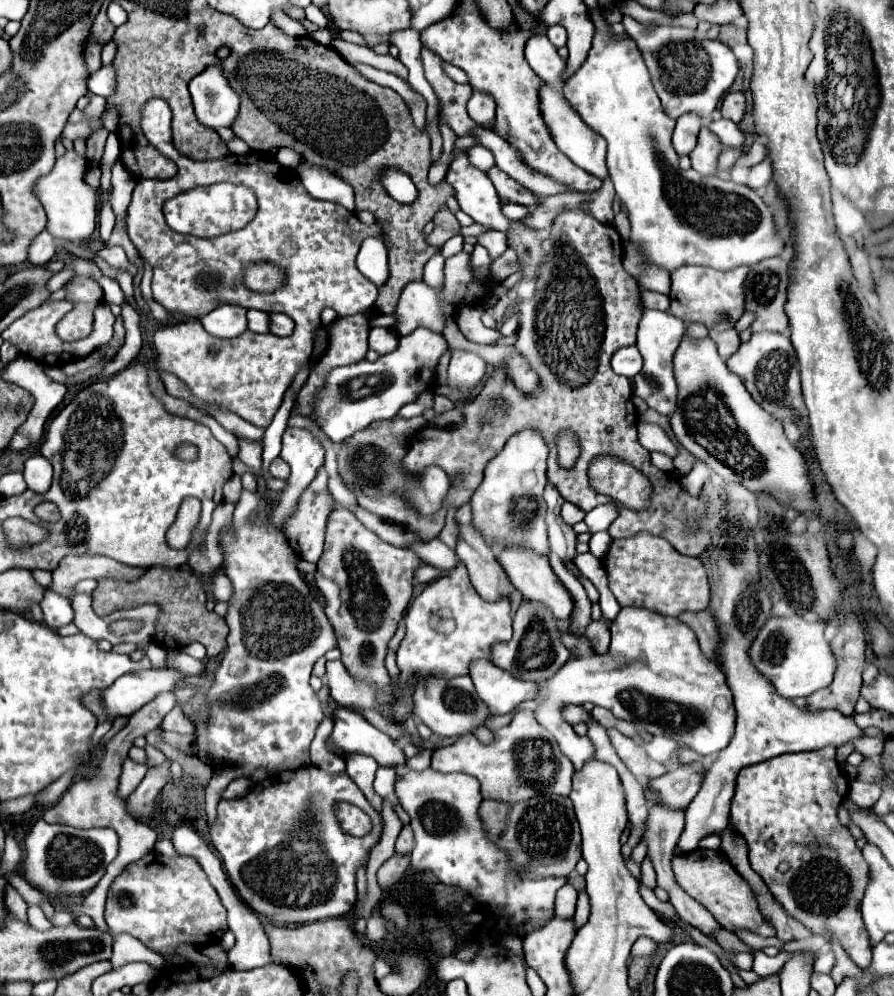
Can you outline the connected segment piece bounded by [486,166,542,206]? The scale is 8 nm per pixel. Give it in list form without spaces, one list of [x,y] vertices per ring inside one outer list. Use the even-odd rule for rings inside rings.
[[[492,166],[486,174],[492,180],[500,198],[506,198],[508,202],[516,202],[516,204],[524,204],[524,206],[542,204],[542,200],[536,194],[532,194],[530,190],[524,190],[524,186],[520,186],[514,178],[508,178],[508,174],[504,174],[498,166]]]

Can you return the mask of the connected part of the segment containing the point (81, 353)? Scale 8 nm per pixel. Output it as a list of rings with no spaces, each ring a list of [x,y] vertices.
[[[60,300],[60,302],[44,302],[42,306],[26,312],[22,318],[18,318],[16,322],[10,324],[10,328],[6,328],[2,332],[2,338],[4,340],[10,340],[18,350],[20,354],[28,356],[28,358],[34,358],[42,364],[64,364],[64,362],[70,362],[70,360],[76,360],[76,358],[84,358],[88,354],[92,354],[96,348],[100,348],[102,344],[106,344],[110,338],[112,338],[112,326],[114,326],[114,316],[110,312],[110,308],[106,304],[98,304],[96,306],[96,314],[100,316],[100,326],[94,326],[92,334],[82,338],[82,340],[74,340],[74,342],[62,342],[56,334],[56,324],[62,320],[62,316],[72,308],[72,302],[66,302],[66,300]]]

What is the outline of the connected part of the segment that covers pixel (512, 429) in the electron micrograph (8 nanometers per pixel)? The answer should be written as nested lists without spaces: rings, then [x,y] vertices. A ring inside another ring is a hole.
[[[580,210],[560,214],[552,224],[550,238],[556,248],[544,262],[546,266],[540,268],[538,292],[532,300],[526,300],[518,306],[522,324],[516,342],[516,348],[538,372],[544,388],[534,394],[522,394],[514,388],[502,370],[496,370],[488,378],[484,390],[462,408],[464,424],[460,428],[428,426],[424,432],[416,434],[408,454],[404,456],[404,466],[410,474],[418,474],[422,468],[434,464],[444,468],[448,476],[464,476],[460,488],[450,488],[436,518],[420,518],[396,496],[366,498],[360,490],[356,490],[358,504],[384,520],[412,528],[424,540],[436,538],[444,526],[448,504],[458,508],[468,502],[482,482],[486,462],[502,450],[504,442],[512,434],[534,428],[542,432],[550,446],[548,482],[558,488],[564,500],[586,512],[594,506],[612,502],[611,498],[603,494],[594,494],[588,484],[586,468],[594,456],[614,454],[648,476],[654,488],[650,506],[642,512],[634,512],[619,504],[618,518],[608,528],[612,538],[626,538],[646,530],[666,538],[680,554],[700,556],[708,546],[708,534],[690,534],[688,522],[696,520],[696,514],[702,514],[704,504],[690,496],[670,474],[652,466],[650,452],[640,446],[636,436],[638,414],[632,404],[630,380],[618,376],[610,368],[612,354],[636,342],[636,328],[644,312],[638,302],[638,284],[622,268],[622,238],[612,226],[602,224],[590,214],[582,214]],[[566,432],[576,434],[580,442],[580,458],[576,458],[576,466],[572,468],[562,468],[558,464],[556,438]]]

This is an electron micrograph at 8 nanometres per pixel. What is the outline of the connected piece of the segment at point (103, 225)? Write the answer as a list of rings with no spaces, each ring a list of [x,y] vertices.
[[[112,188],[108,190],[108,202],[100,208],[100,222],[98,222],[98,230],[104,242],[110,240],[112,228],[114,228],[114,212],[110,208],[110,200],[112,200]]]

